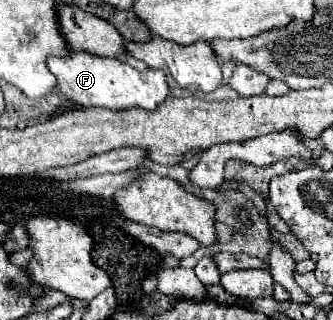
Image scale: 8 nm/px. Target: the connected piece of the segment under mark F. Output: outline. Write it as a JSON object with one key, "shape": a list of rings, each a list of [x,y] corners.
{"shape":[[[74,51],[70,53],[70,57],[48,59],[48,69],[56,75],[58,89],[66,93],[68,99],[72,99],[82,107],[102,107],[112,111],[140,107],[146,111],[154,111],[158,105],[162,105],[166,99],[172,97],[164,71],[154,71],[154,69],[138,71],[120,59],[104,59],[90,53]]]}

